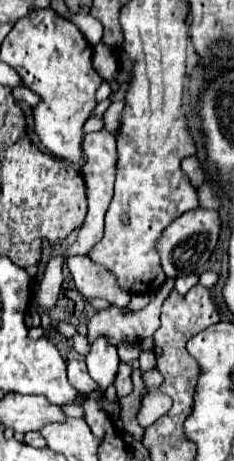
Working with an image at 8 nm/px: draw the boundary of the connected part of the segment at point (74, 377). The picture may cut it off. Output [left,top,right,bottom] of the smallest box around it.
[67,360,97,394]

